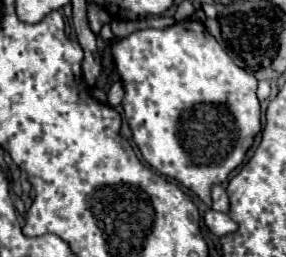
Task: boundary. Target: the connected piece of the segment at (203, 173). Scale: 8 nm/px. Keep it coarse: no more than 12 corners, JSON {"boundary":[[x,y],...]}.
{"boundary":[[193,18],[113,46],[145,162],[211,206],[257,78]]}

